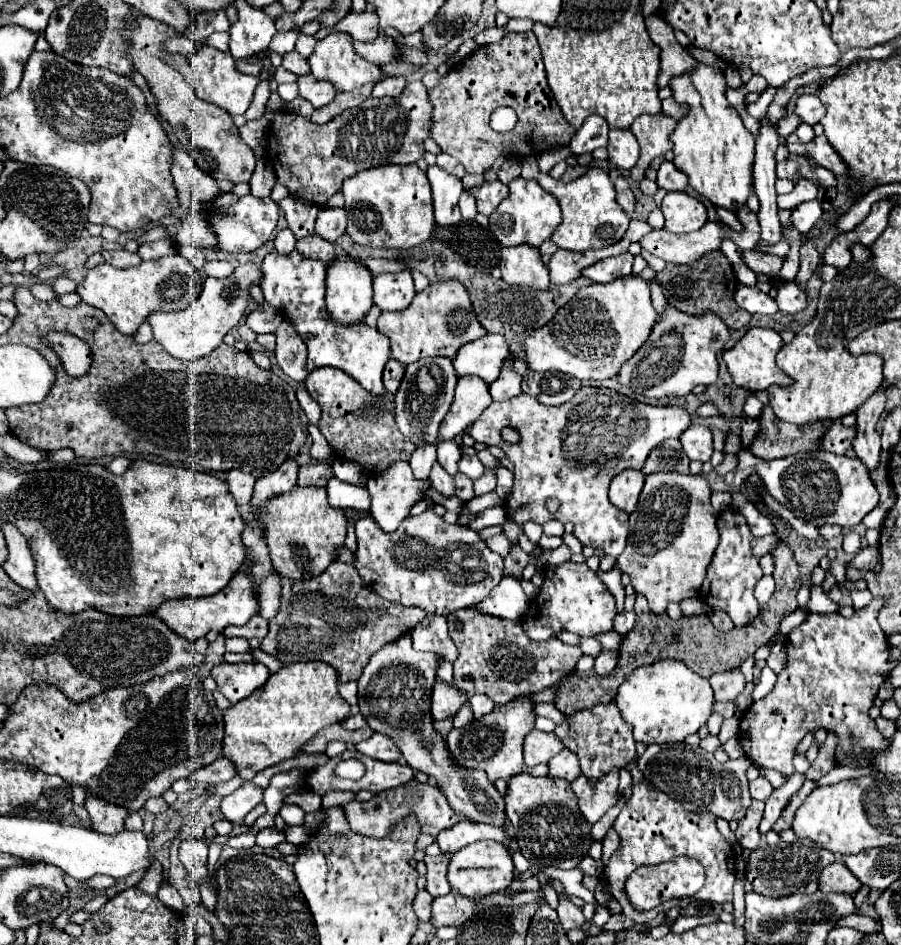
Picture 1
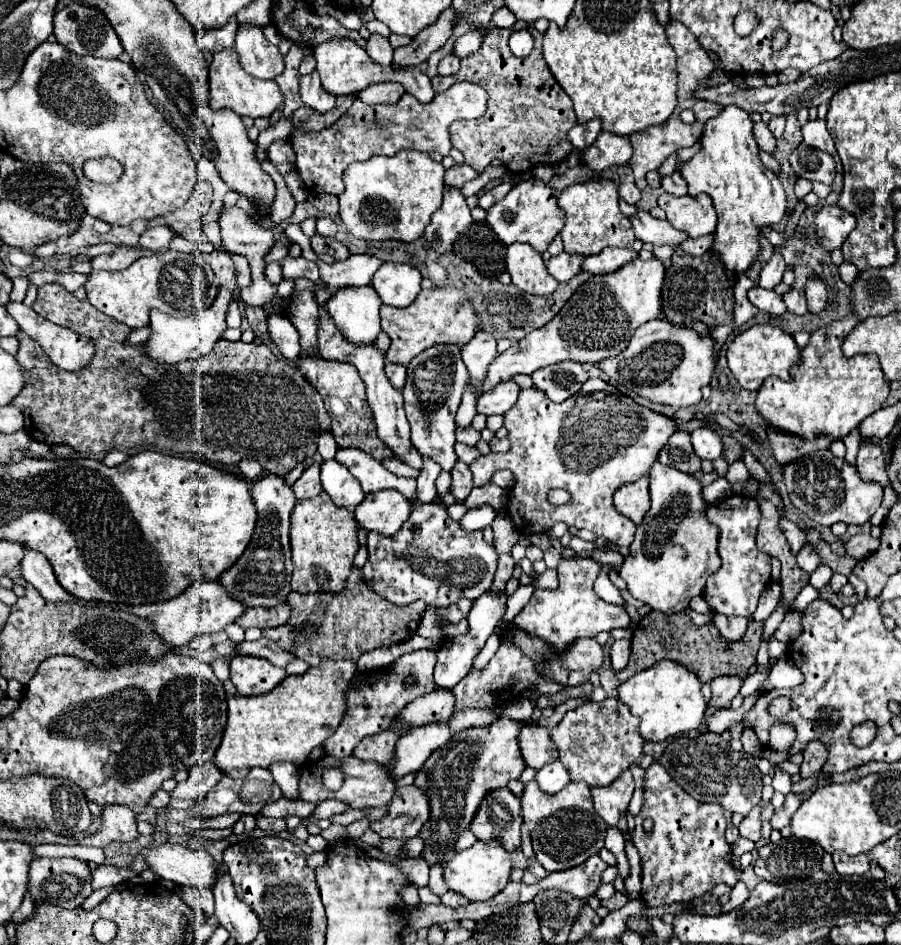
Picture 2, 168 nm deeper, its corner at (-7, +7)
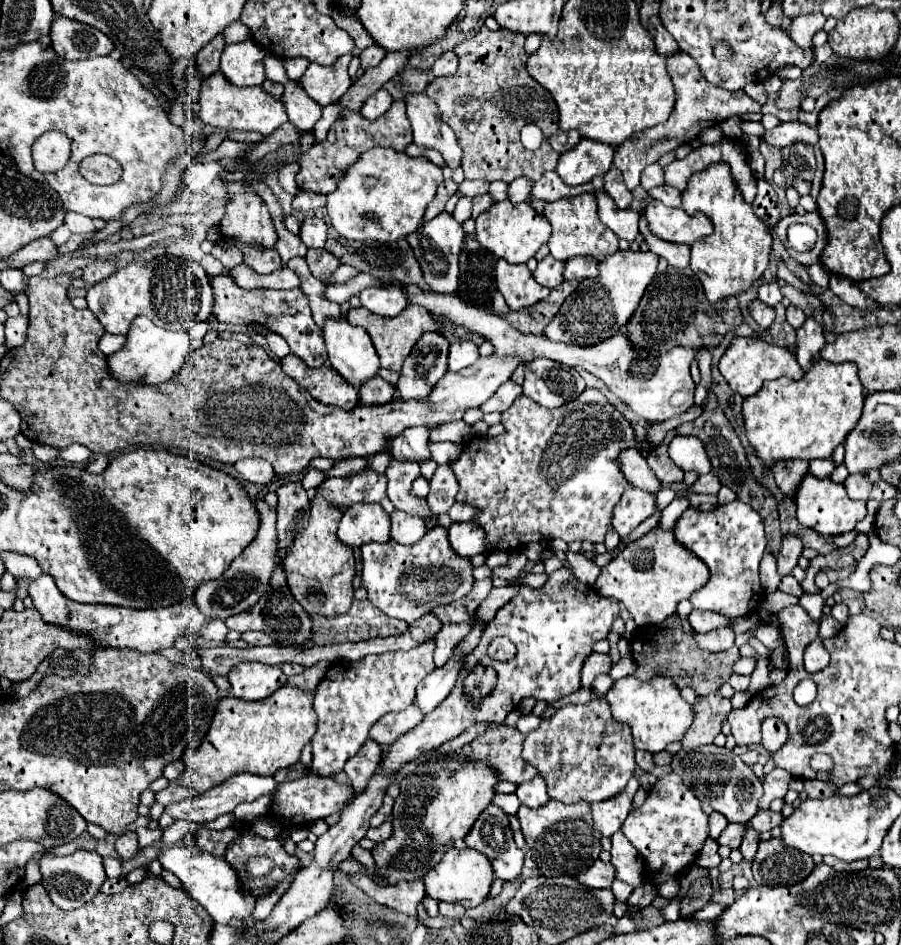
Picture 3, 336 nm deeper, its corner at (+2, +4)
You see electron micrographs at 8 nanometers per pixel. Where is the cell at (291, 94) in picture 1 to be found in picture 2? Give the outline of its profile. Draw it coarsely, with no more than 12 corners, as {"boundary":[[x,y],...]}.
{"boundary":[[240,24],[234,50],[248,74],[276,78],[284,58],[264,26]]}

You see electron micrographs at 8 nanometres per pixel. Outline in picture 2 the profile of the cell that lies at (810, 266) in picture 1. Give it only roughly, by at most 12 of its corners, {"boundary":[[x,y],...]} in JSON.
{"boundary":[[818,276],[808,278],[804,294],[808,310],[826,306],[826,286]]}

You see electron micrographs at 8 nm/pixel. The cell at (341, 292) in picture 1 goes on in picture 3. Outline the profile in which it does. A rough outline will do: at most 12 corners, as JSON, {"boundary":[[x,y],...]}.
{"boundary":[[325,321],[331,367],[353,387],[379,375],[361,327]]}

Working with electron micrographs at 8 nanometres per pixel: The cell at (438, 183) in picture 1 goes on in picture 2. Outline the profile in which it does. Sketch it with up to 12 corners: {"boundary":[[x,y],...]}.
{"boundary":[[458,188],[444,190],[444,202],[424,232],[440,252],[472,224]]}

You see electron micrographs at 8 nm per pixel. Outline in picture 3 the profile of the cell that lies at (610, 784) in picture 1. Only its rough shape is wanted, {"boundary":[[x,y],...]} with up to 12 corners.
{"boundary":[[633,777],[619,795],[591,805],[603,837],[621,829],[633,809],[639,781]]}

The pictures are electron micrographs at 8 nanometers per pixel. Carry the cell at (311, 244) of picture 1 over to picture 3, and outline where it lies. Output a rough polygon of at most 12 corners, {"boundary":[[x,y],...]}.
{"boundary":[[309,249],[313,277],[329,279],[341,265],[327,249]]}

